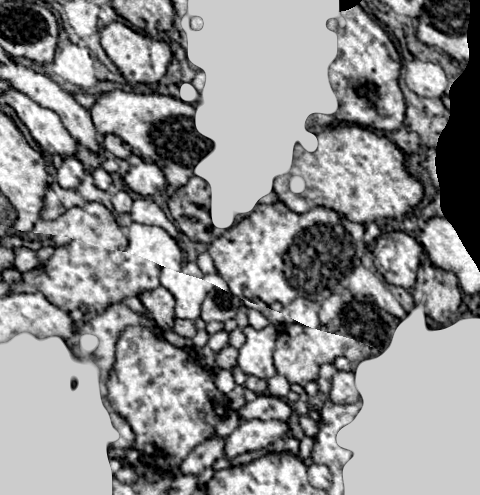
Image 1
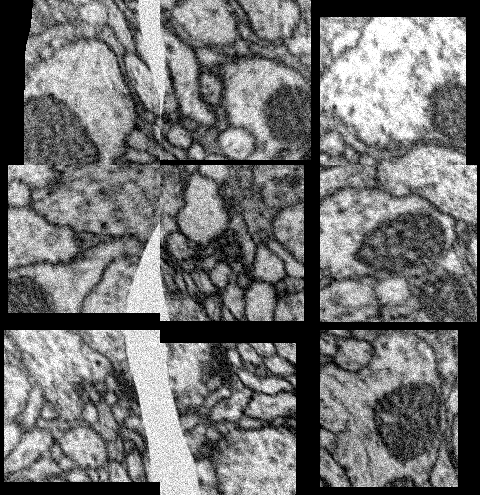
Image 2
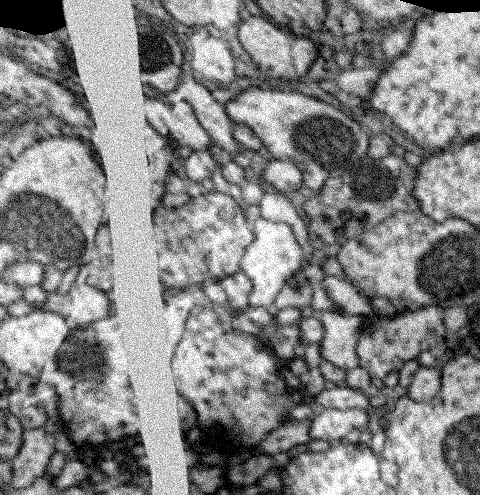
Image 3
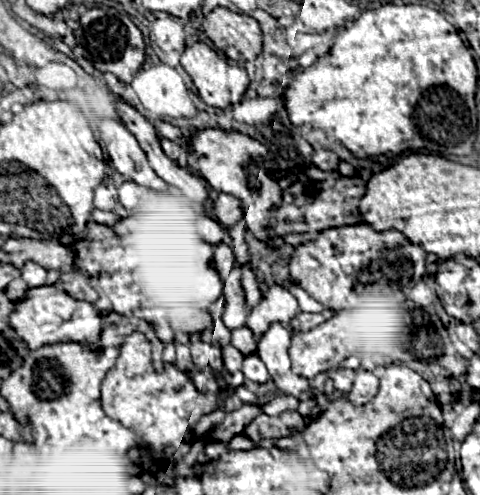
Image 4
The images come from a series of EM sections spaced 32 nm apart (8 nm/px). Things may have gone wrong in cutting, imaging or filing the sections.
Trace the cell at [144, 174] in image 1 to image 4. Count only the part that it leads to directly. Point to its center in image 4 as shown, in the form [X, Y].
[227, 209]

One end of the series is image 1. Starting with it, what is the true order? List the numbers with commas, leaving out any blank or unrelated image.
1, 3, 2, 4

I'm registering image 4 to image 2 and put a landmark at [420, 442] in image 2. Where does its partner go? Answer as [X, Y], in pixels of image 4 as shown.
[430, 473]

